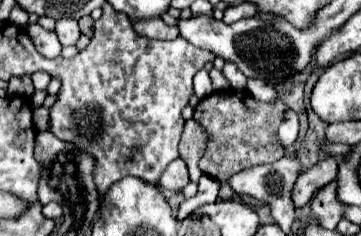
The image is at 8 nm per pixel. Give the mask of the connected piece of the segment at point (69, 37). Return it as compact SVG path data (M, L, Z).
M64 18L64 20L56 20L56 30L54 30L62 42L62 46L72 46L76 44L80 30L78 30L78 22L72 18Z

